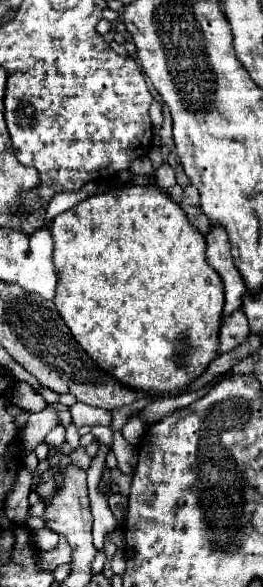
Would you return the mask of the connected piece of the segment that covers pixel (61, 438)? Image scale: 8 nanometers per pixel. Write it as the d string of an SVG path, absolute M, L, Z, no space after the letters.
M59 423L47 437L45 437L45 443L49 443L49 445L57 445L57 447L61 447L63 443L65 443L65 427Z

